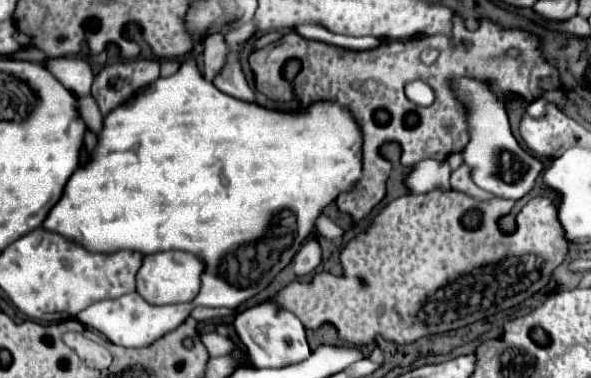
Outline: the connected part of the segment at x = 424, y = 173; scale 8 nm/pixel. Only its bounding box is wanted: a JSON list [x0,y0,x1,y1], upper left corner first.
[404,159,450,193]

